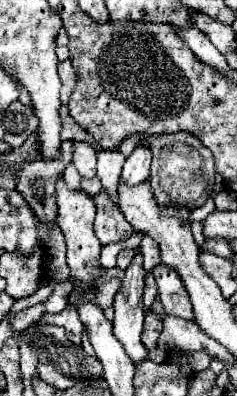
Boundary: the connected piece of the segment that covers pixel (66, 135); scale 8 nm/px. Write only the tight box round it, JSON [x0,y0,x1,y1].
[58,106,100,148]

